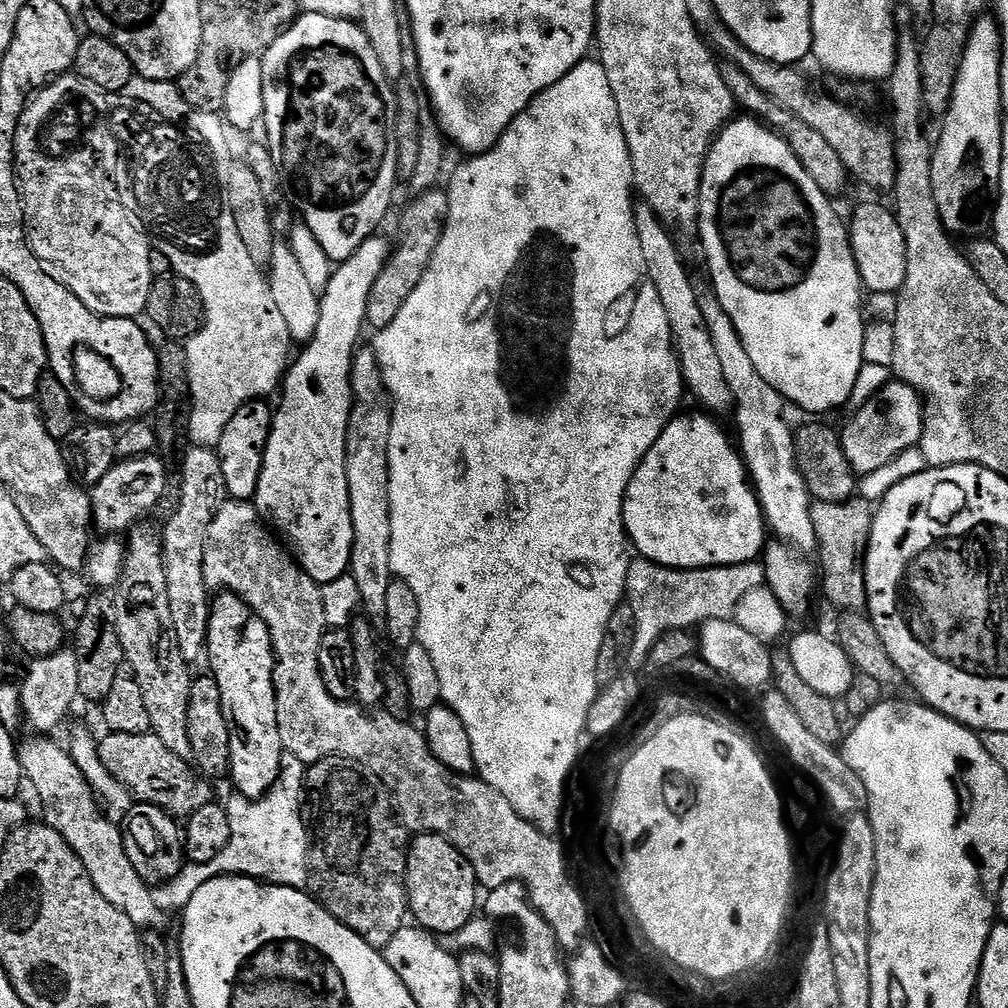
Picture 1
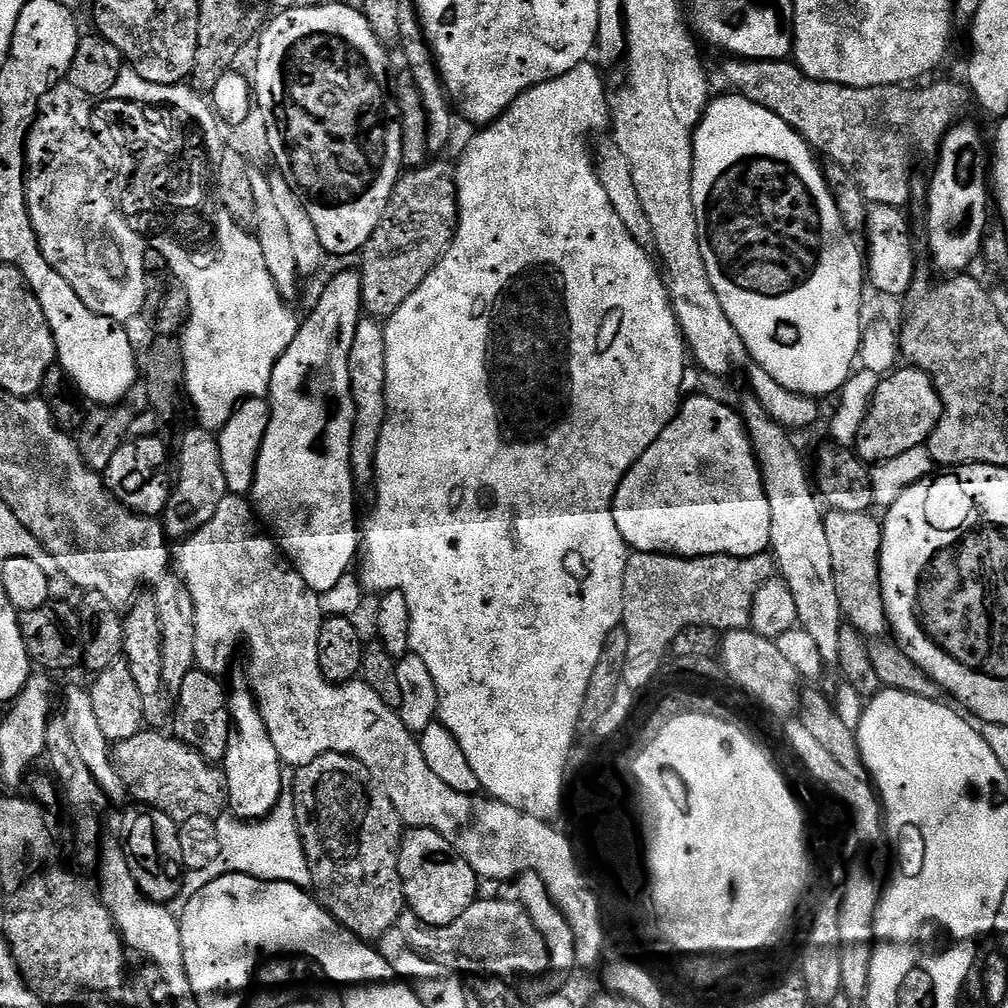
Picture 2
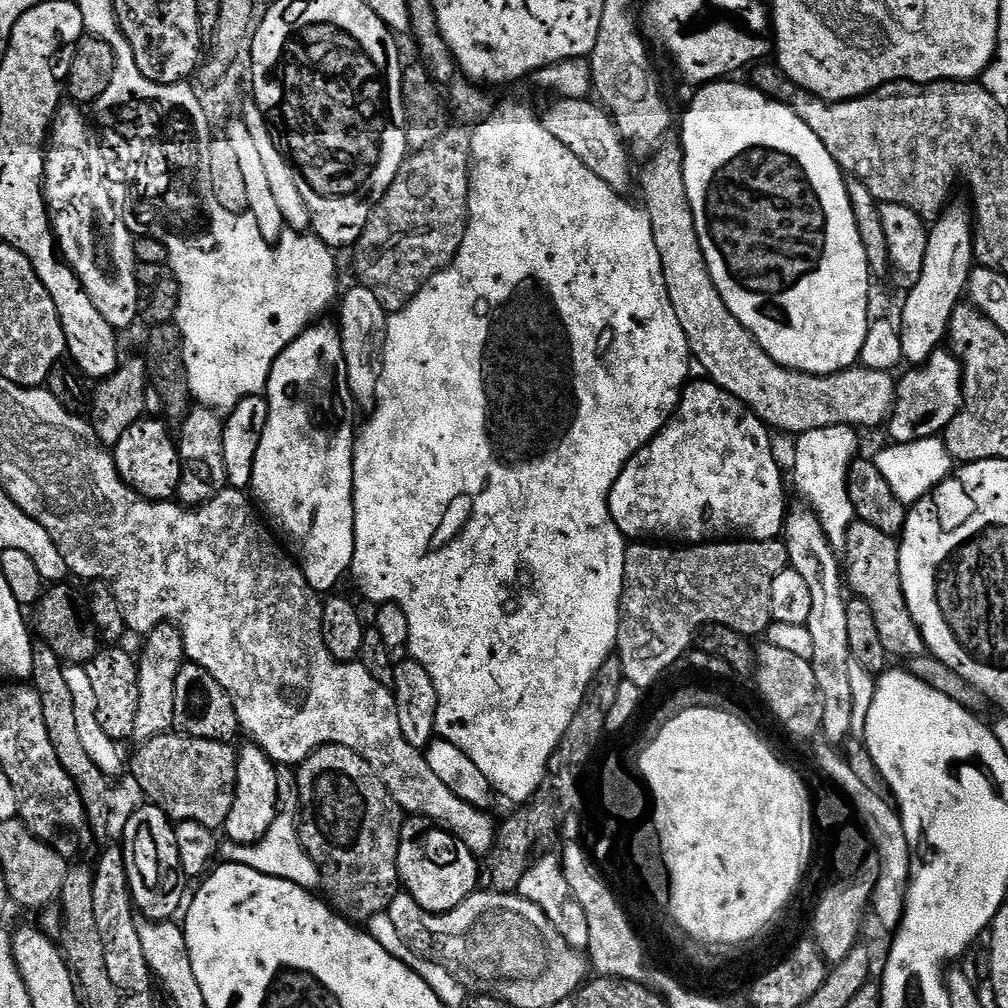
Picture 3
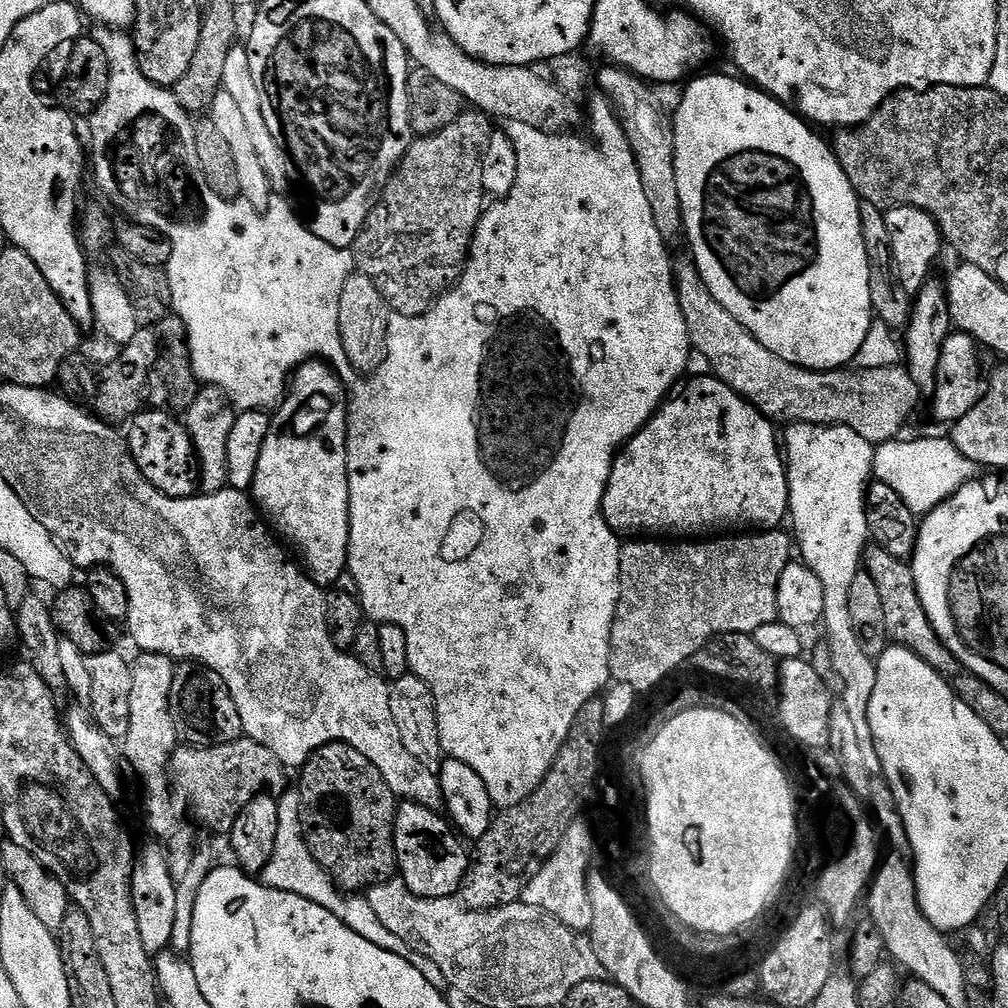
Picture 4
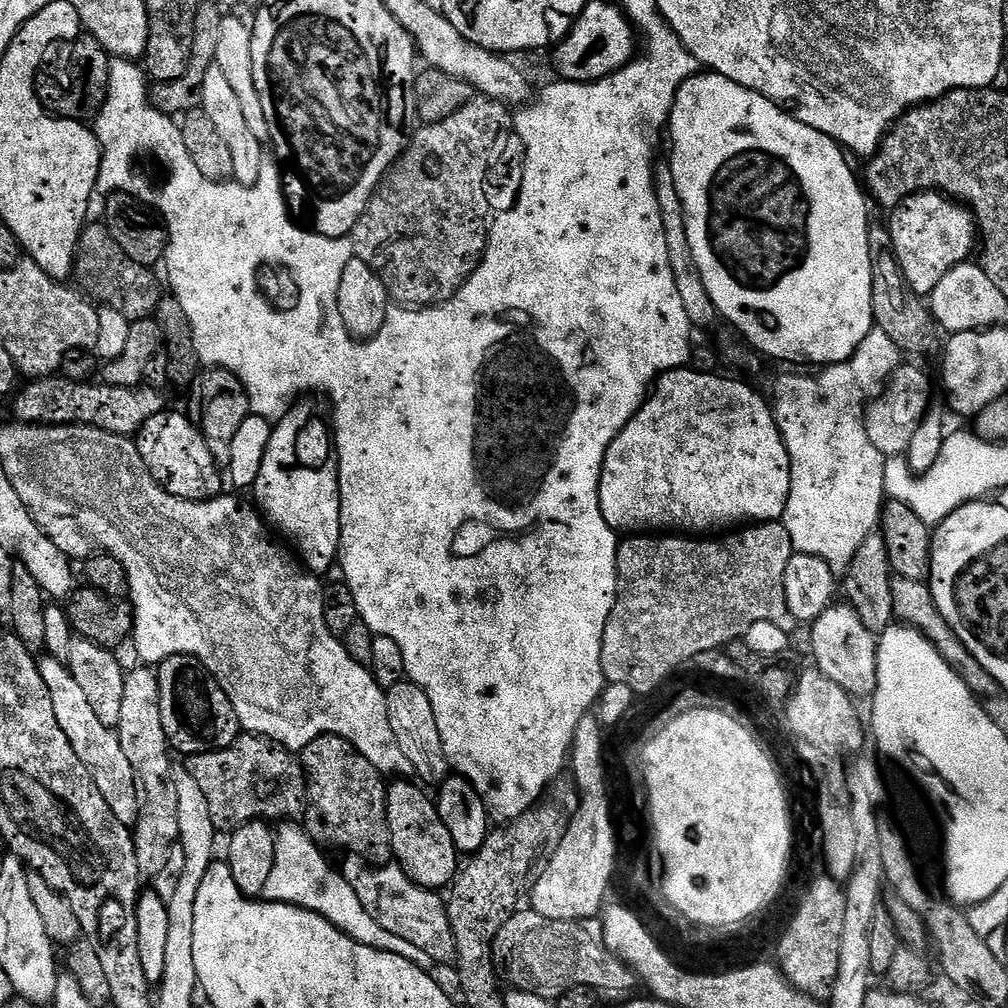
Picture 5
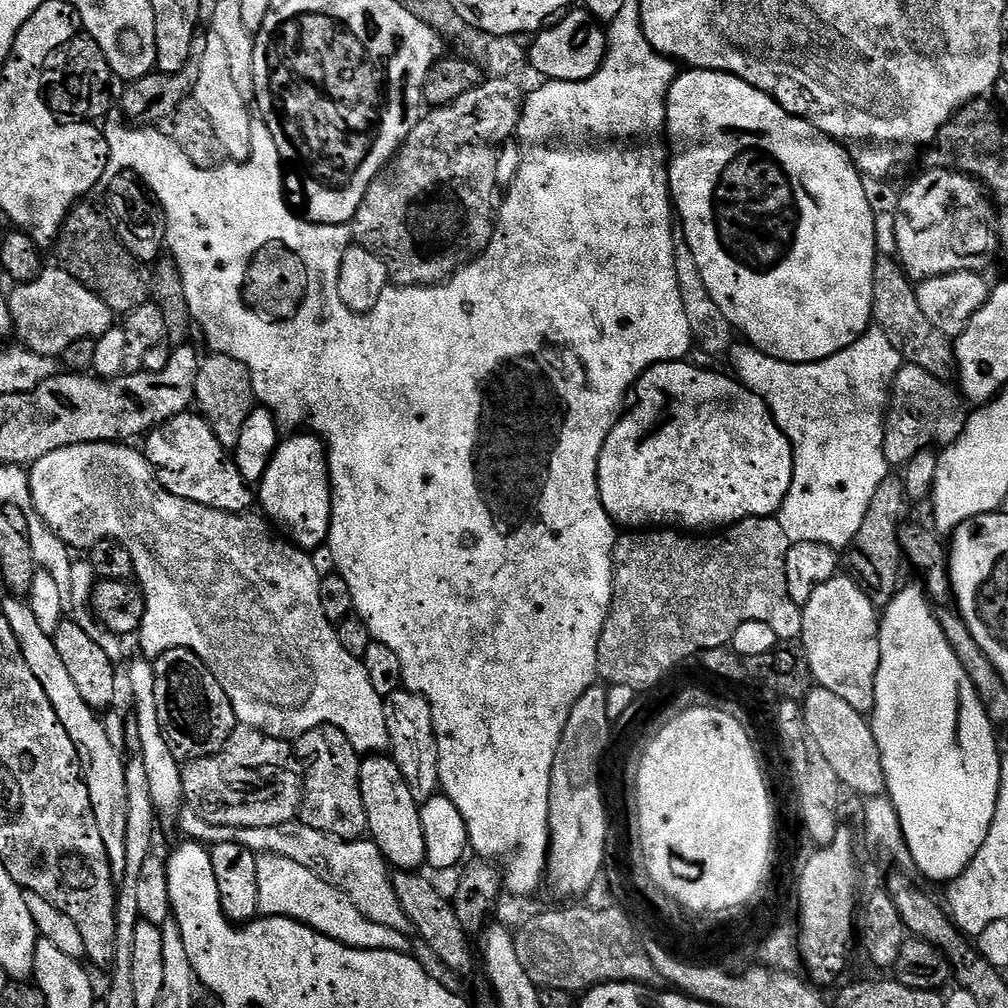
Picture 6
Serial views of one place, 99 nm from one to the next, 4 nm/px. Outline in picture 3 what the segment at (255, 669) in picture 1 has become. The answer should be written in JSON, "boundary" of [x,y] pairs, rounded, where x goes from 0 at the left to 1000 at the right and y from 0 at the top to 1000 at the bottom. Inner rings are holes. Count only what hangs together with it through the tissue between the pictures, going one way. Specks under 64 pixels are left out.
{"boundary":[[[243,737],[243,742],[237,743],[235,758],[237,768],[234,770],[234,787],[232,800],[228,800],[228,808],[224,812],[221,824],[226,825],[225,832],[233,837],[255,837],[272,819],[278,799],[278,770],[275,759],[254,738]]]}

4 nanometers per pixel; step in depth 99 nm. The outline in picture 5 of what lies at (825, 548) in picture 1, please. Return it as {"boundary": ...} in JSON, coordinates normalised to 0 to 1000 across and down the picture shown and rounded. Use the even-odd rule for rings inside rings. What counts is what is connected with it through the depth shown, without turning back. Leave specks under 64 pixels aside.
{"boundary":[[[889,571],[885,576],[885,588],[887,589],[887,612],[890,616],[911,624],[928,641],[931,649],[935,649],[935,653],[952,670],[954,677],[958,677],[958,681],[968,691],[983,692],[989,689],[988,674],[984,672],[982,665],[978,665],[978,661],[974,661],[974,657],[970,657],[970,653],[966,653],[966,649],[962,649],[962,645],[958,645],[954,633],[950,633],[950,629],[946,629],[942,617],[938,617],[938,613],[935,613],[935,609],[927,597],[924,582],[918,576]]]}

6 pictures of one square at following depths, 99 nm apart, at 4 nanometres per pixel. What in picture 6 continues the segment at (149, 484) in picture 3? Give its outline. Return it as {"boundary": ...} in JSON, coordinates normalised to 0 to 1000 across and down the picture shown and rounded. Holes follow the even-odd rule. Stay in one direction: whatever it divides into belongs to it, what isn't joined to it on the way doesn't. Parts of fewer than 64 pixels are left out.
{"boundary":[[[185,408],[159,421],[146,430],[143,438],[142,450],[155,467],[159,481],[169,490],[221,508],[245,509],[252,500],[251,485],[240,474],[227,445],[218,441],[212,427],[193,408]]]}

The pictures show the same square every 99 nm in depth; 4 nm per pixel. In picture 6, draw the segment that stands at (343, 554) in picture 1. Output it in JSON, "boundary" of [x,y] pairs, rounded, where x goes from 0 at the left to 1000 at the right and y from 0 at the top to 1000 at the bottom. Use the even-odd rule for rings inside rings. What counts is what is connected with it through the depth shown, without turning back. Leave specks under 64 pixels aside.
{"boundary":[[[290,431],[287,437],[279,436],[277,439],[274,441],[274,449],[270,451],[270,457],[268,458],[268,462],[264,466],[264,470],[261,474],[258,475],[258,479],[256,481],[256,500],[259,500],[262,505],[260,505],[261,511],[265,513],[267,517],[289,539],[293,540],[295,544],[300,544],[303,546],[309,546],[311,544],[319,544],[324,541],[325,538],[325,527],[327,526],[327,510],[329,509],[329,475],[327,474],[327,470],[325,469],[325,451],[323,449],[323,442],[321,438],[312,431],[305,431],[306,433],[298,433],[302,431]]]}

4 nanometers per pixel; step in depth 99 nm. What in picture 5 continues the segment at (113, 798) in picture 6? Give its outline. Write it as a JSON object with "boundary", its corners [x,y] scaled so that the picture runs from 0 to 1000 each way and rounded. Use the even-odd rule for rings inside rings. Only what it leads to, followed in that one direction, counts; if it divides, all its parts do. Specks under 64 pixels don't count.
{"boundary":[[[45,650],[39,656],[42,677],[46,677],[46,685],[50,685],[50,696],[54,696],[54,708],[58,712],[58,720],[62,720],[62,728],[69,732],[69,740],[73,740],[73,748],[77,748],[80,756],[87,761],[97,784],[101,782],[132,782],[136,772],[131,766],[128,753],[121,744],[118,729],[112,723],[101,720],[101,716],[93,708],[85,688],[73,677],[73,669],[69,669],[66,658],[55,651]]]}

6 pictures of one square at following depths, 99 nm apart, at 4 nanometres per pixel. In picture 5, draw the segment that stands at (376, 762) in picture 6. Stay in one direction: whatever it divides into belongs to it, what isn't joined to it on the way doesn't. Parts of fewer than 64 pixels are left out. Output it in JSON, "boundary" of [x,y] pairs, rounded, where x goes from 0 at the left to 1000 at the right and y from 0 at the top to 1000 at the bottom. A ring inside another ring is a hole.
{"boundary":[[[393,772],[383,782],[383,808],[389,832],[389,847],[392,856],[397,858],[397,862],[412,877],[430,883],[443,882],[454,864],[454,842],[446,831],[446,823],[442,823],[438,815],[434,795],[430,791],[428,794],[416,777],[413,779],[408,778],[409,776],[405,772]]]}

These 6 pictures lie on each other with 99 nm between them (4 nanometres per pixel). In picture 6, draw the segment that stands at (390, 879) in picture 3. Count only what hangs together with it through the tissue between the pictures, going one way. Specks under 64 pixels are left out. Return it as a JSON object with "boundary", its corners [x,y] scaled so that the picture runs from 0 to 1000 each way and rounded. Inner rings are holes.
{"boundary":[[[326,718],[315,720],[312,724],[304,724],[304,728],[295,730],[292,735],[295,754],[300,756],[302,772],[302,795],[298,797],[297,816],[308,819],[312,823],[319,823],[331,827],[340,833],[355,833],[365,825],[365,809],[363,800],[359,800],[359,784],[357,783],[358,747],[347,740],[343,728]]]}

